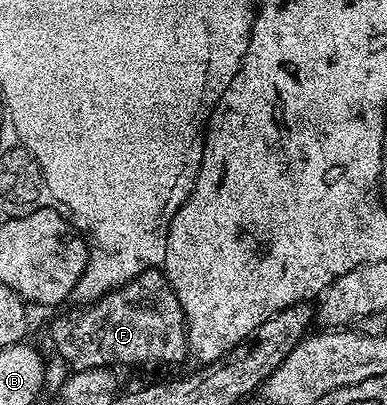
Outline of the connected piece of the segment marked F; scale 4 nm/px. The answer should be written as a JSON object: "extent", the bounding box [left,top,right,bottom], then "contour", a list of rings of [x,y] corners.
{"extent":[51,269,188,372],"contour":[[[148,269],[146,272],[139,274],[135,279],[122,285],[118,289],[114,289],[109,293],[105,293],[92,305],[79,305],[79,308],[71,310],[69,313],[63,314],[57,318],[52,329],[51,337],[53,343],[60,355],[59,358],[66,366],[67,364],[74,372],[81,372],[89,369],[102,369],[106,367],[118,367],[117,365],[171,365],[181,362],[184,357],[188,356],[188,333],[186,331],[185,316],[183,315],[182,304],[179,303],[178,295],[172,287],[169,280],[164,275],[162,270]]]}

